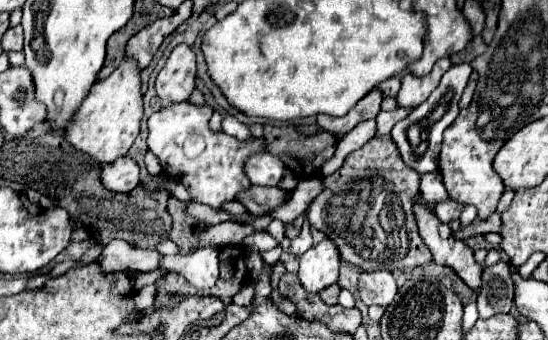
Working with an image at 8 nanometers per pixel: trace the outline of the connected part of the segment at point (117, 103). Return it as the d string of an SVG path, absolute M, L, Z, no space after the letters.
M121 62L121 66L105 80L95 82L93 90L87 94L85 102L79 106L77 114L73 114L73 122L65 128L65 140L75 148L85 154L89 154L97 164L111 164L119 156L125 156L127 150L131 148L133 140L139 134L139 122L143 116L143 94L141 94L141 80L139 80L141 70L133 62Z

